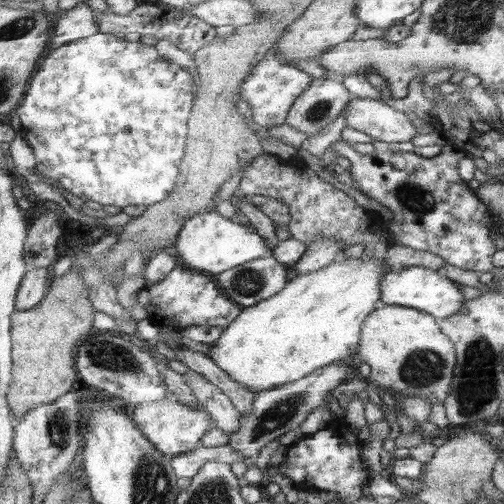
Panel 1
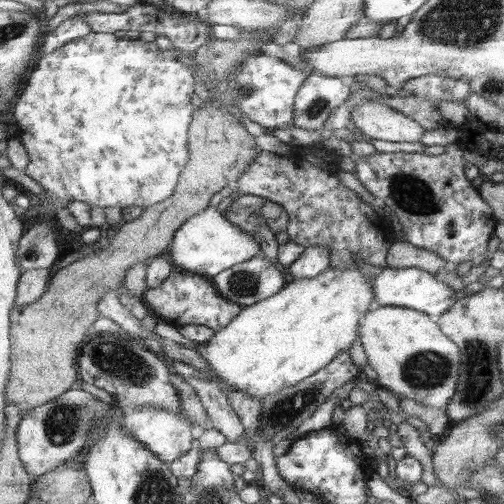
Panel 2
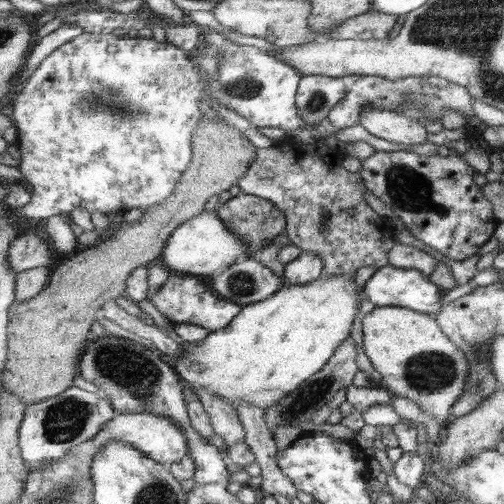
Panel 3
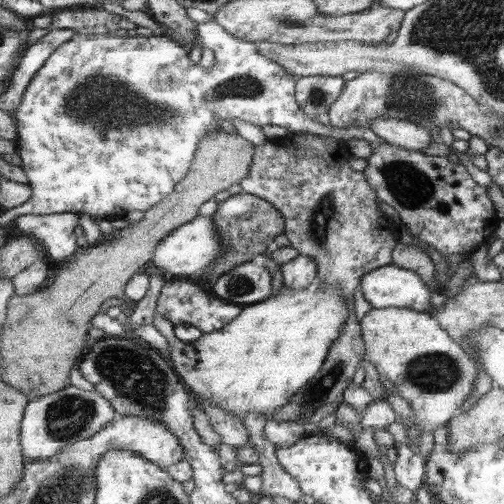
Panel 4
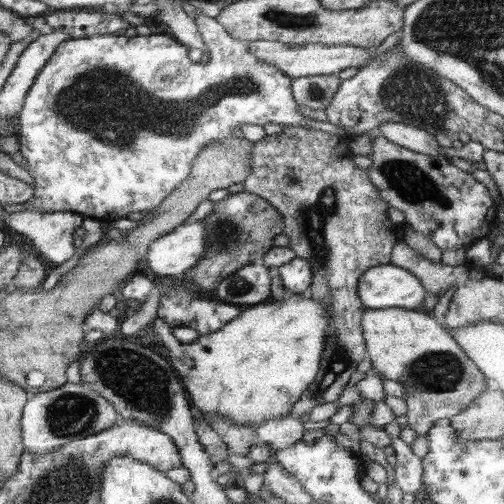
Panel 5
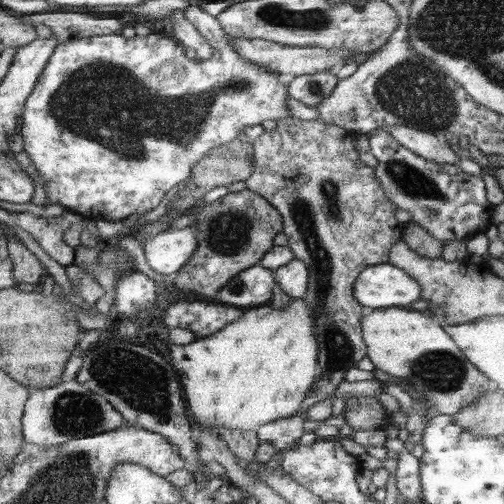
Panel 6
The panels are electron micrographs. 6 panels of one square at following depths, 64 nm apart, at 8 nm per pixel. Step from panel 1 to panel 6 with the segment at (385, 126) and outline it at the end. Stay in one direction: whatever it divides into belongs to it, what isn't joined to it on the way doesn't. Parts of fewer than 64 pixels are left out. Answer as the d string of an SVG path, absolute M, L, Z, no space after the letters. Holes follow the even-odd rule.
M393 126L393 128L387 128L387 132L393 134L403 146L413 150L421 158L433 160L437 164L451 164L451 166L457 166L461 162L461 154L449 148L449 144L443 140L441 134L437 136L437 134L415 130L409 126Z

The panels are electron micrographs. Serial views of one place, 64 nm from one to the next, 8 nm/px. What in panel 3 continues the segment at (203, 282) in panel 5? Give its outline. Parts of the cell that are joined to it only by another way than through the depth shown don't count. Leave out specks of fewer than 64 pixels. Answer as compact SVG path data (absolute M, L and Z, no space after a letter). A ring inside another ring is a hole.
M239 192L227 204L217 206L217 212L219 212L221 220L229 226L229 230L233 230L233 234L237 234L241 240L245 240L249 244L251 252L249 252L247 258L251 258L251 256L257 258L259 252L263 250L263 246L269 244L269 242L273 242L273 238L277 238L279 234L283 234L287 230L287 224L289 224L287 222L287 214L281 208L277 208L271 200L259 198L259 196L253 196L253 194L243 194L243 192ZM251 236L255 236L259 240L251 242Z

